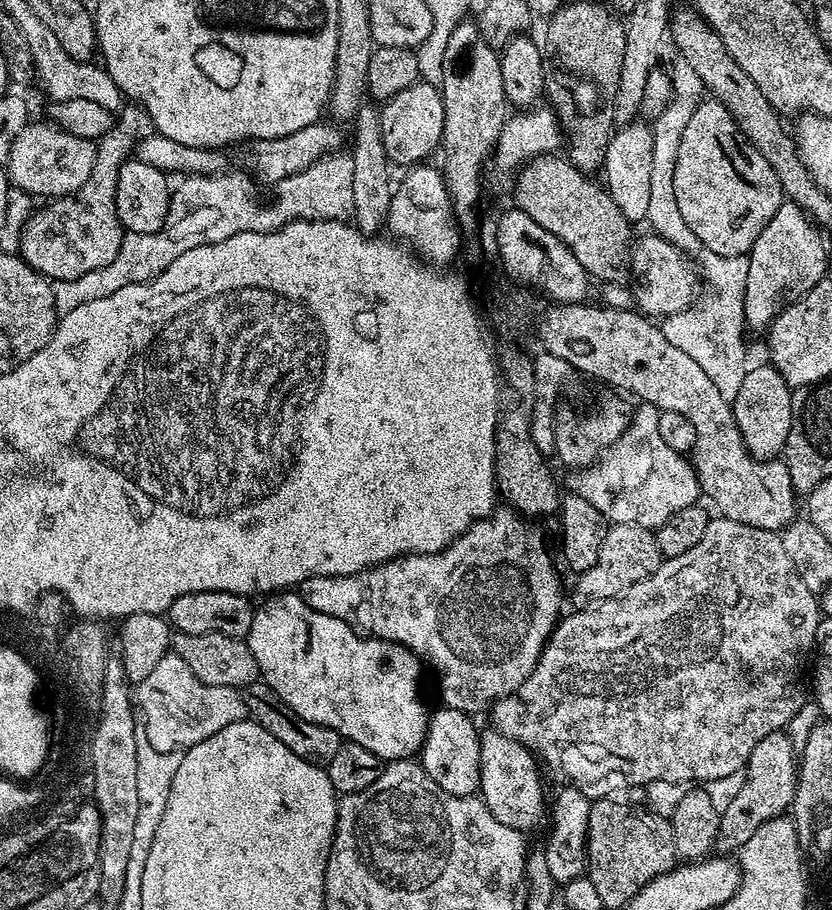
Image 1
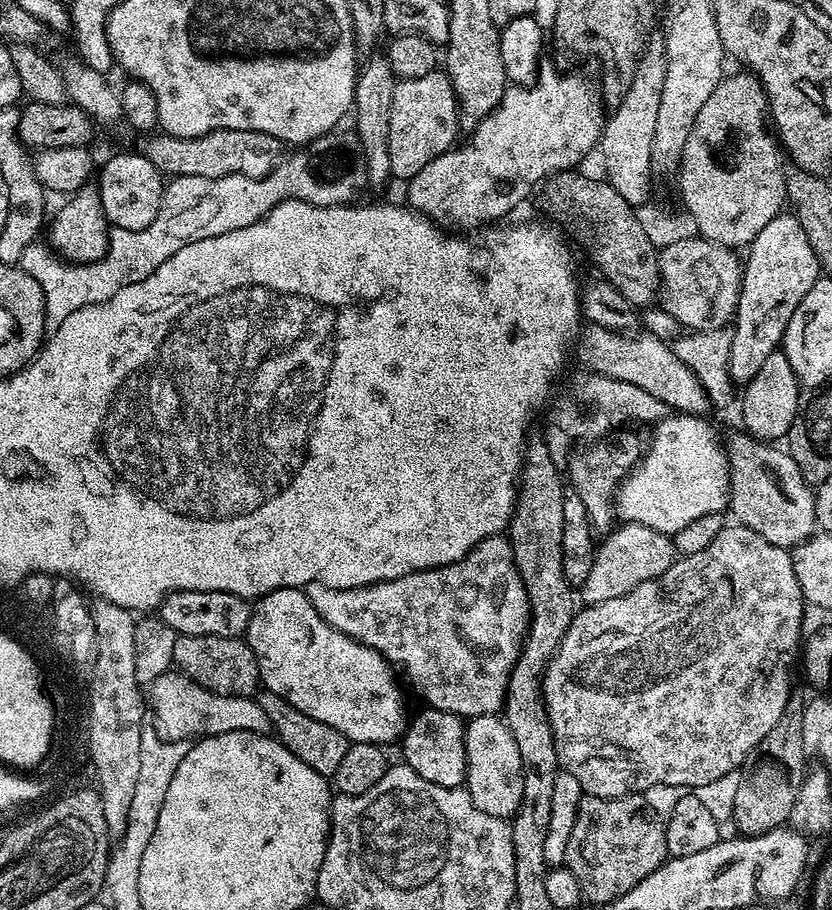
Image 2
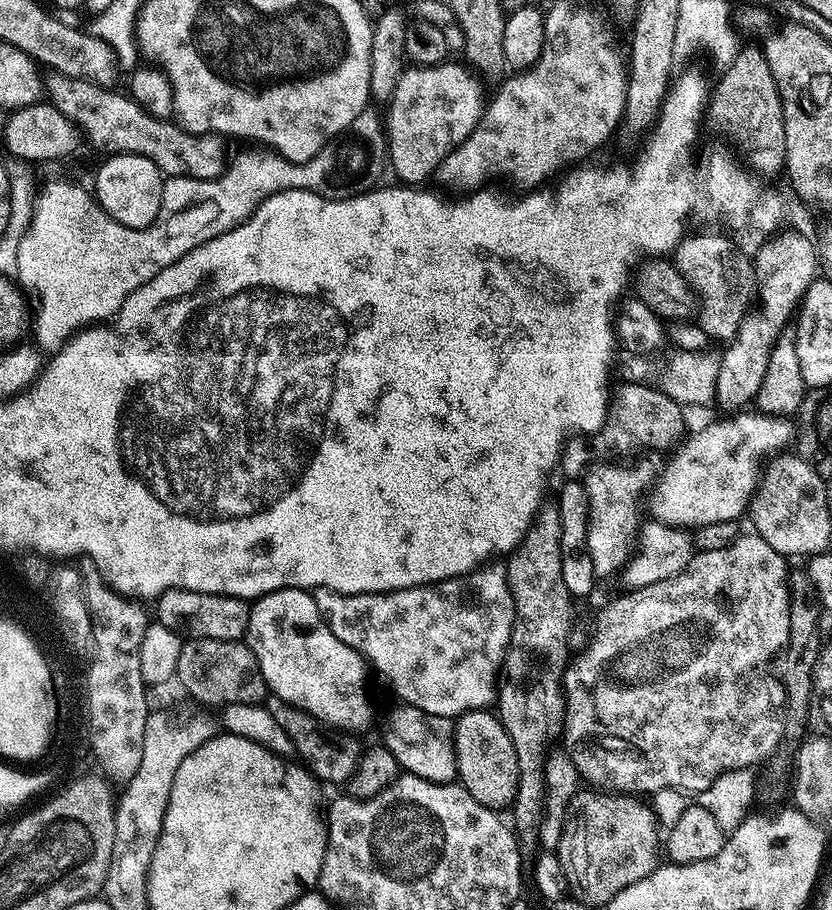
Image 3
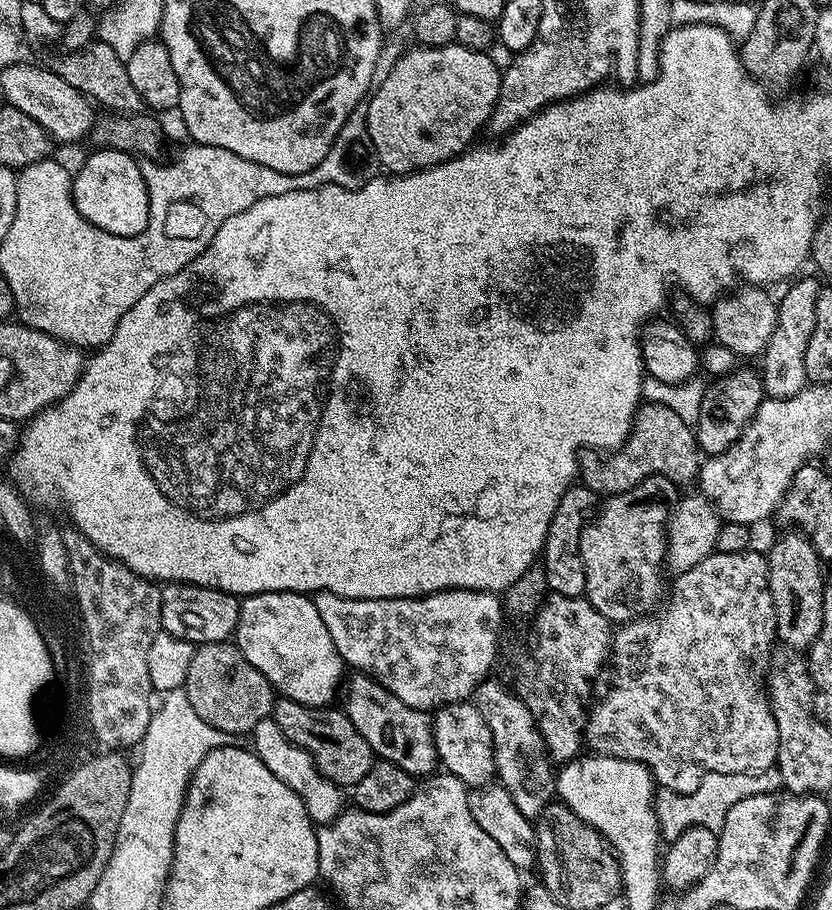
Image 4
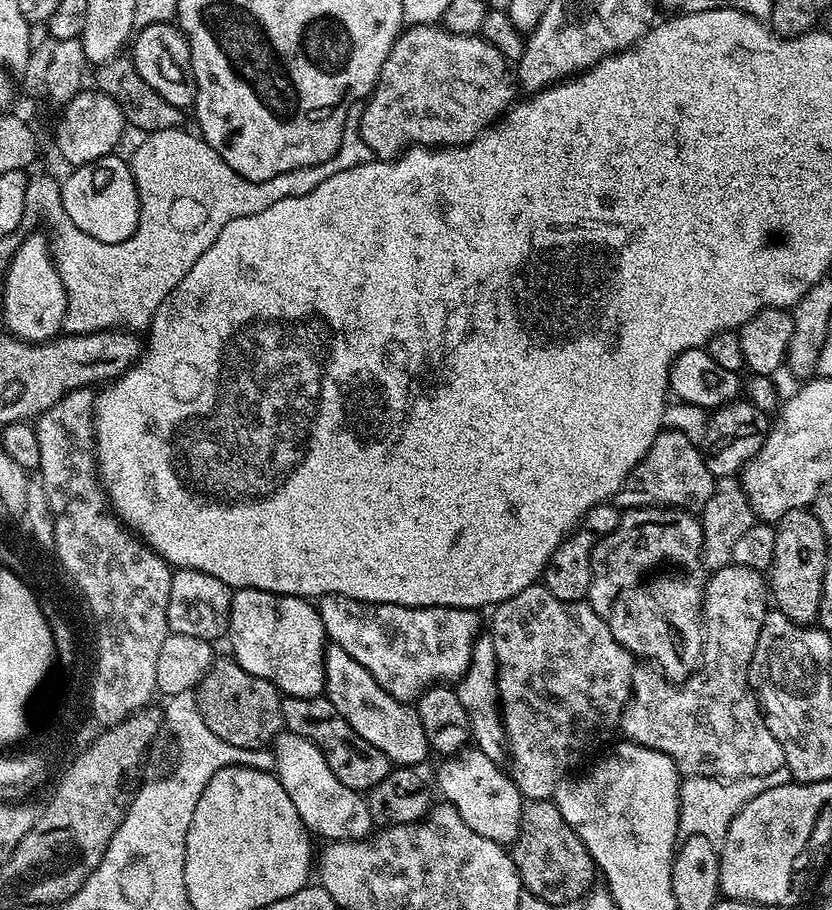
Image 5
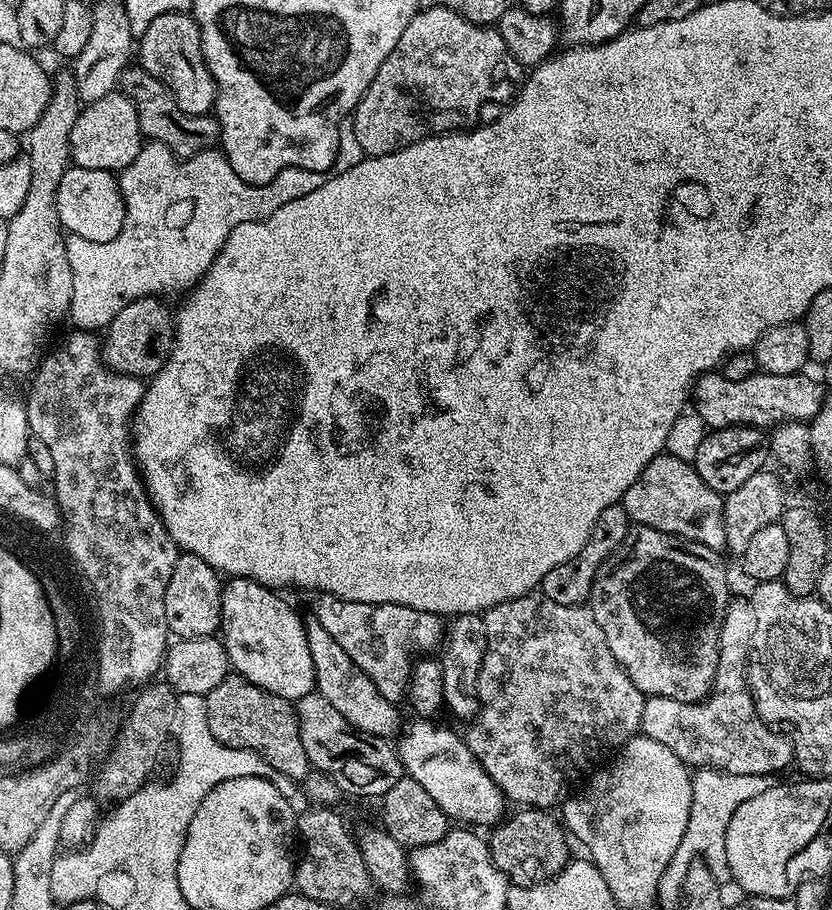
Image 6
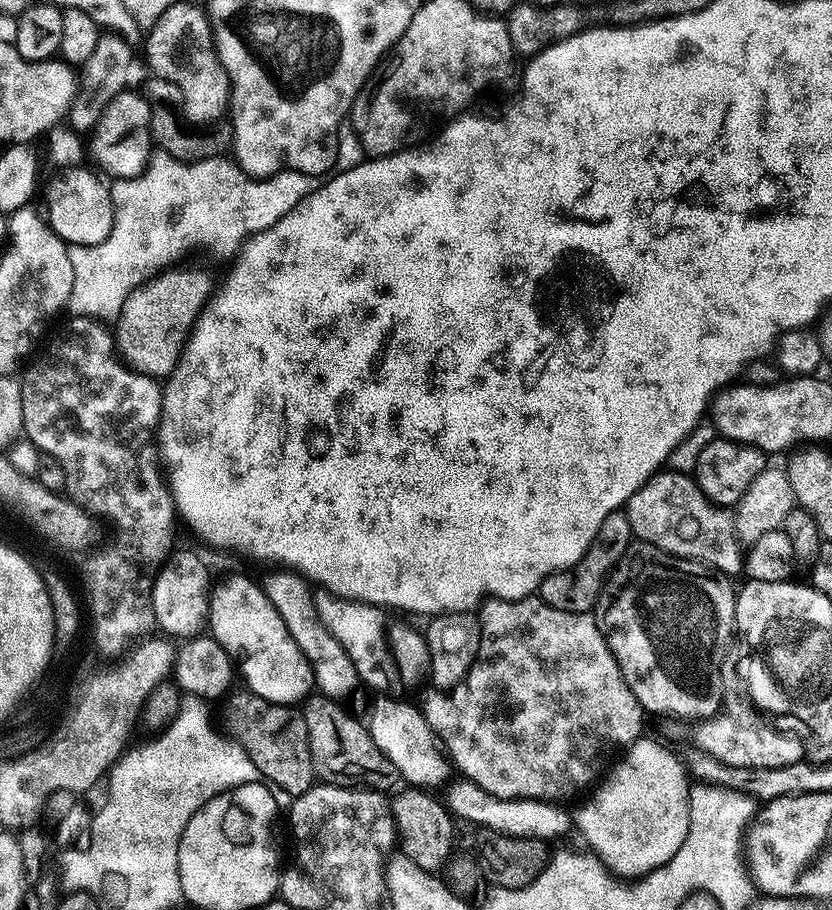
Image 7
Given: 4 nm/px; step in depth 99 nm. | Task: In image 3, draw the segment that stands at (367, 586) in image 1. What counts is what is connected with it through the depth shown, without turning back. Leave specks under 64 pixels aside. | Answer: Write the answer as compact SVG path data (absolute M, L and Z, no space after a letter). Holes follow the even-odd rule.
M481 566L475 572L437 584L403 588L393 592L363 592L347 596L323 587L315 589L316 605L324 621L346 646L364 657L371 671L392 687L397 701L426 714L455 718L464 712L487 709L496 698L500 664L512 629L512 595L503 567Z

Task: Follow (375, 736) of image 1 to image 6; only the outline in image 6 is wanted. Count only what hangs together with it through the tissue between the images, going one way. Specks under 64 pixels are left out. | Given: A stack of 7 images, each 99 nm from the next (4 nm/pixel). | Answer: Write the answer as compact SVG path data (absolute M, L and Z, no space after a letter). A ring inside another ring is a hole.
M244 576L229 579L222 588L220 618L222 621L222 643L228 663L239 675L245 676L254 686L262 686L270 694L278 694L293 702L310 694L316 687L314 662L310 658L310 646L304 629L305 621L283 600L283 595L273 589L259 584L256 580L248 580Z

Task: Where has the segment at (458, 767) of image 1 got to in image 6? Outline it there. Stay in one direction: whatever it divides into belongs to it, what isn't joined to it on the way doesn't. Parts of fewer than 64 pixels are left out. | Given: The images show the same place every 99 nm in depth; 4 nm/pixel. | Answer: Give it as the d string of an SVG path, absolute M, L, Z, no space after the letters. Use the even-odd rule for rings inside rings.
M309 619L304 629L310 646L310 658L314 662L315 691L320 692L326 702L331 702L334 710L338 710L338 714L342 714L342 718L346 718L346 722L350 722L350 726L354 726L357 732L385 738L392 738L392 735L395 737L401 731L400 712L396 709L399 707L393 701L382 698L378 686L374 686L374 682L366 678L354 658L350 658L350 654L346 654L346 650L342 650L342 646L334 642L328 631L322 630L316 619Z

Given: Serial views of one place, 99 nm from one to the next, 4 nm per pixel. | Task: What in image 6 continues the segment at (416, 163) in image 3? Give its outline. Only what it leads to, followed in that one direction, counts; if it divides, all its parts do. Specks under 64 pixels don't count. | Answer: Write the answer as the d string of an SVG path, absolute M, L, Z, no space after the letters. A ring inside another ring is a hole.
M421 7L416 16L410 18L410 26L402 30L398 46L390 50L364 97L356 103L350 127L365 157L385 156L410 146L415 140L471 129L481 119L480 111L487 104L504 106L515 100L525 79L525 68L506 50L506 42L502 42L502 34L495 27L470 22L454 8Z

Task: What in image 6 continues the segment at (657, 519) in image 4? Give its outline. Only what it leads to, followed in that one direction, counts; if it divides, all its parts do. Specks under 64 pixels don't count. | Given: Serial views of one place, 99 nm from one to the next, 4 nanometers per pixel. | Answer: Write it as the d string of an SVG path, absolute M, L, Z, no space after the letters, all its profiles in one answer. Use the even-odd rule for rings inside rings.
M638 524L629 527L622 546L618 546L618 550L614 550L614 554L610 554L606 562L602 562L594 578L590 607L598 626L602 626L602 634L606 634L606 646L610 646L610 654L614 654L614 658L620 663L622 670L630 678L630 682L634 682L634 686L638 686L638 690L644 693L645 697L661 696L662 698L674 698L674 702L698 704L708 699L708 694L716 683L716 666L720 663L720 627L724 625L724 611L727 610L730 603L730 595L728 596L728 580L724 577L723 570L714 561L707 560L706 557L699 556L699 554L704 555L695 547L685 546L675 536L667 536L664 532L654 530L650 526ZM664 563L676 564L676 568L670 569L669 572L664 568L656 568L653 572L648 569L651 564Z

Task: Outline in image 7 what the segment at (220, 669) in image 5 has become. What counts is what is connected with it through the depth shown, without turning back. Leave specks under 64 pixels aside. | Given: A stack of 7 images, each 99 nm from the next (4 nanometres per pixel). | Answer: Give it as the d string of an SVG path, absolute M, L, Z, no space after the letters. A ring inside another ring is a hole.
M251 694L243 695L234 699L228 708L227 731L231 739L246 750L250 762L254 762L261 777L273 789L281 788L292 798L301 795L317 779L303 715L286 704L266 702L262 697Z

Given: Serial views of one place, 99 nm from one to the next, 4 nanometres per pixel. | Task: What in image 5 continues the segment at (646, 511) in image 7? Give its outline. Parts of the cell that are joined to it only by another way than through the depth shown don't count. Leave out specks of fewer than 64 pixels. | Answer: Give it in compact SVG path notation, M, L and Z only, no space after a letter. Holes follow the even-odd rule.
M661 430L654 438L650 450L638 466L624 479L624 485L616 491L617 508L682 508L699 510L718 491L717 477L706 470L704 453L686 434Z

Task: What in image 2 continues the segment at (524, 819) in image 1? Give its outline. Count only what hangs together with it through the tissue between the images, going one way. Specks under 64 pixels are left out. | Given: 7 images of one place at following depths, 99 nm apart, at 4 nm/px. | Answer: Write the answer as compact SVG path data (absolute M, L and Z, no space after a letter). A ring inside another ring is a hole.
M499 715L474 716L467 721L464 741L468 759L466 790L474 806L478 806L478 810L486 810L486 814L491 816L515 816L524 798L524 771L522 754L518 754L518 742L514 742L514 734Z

